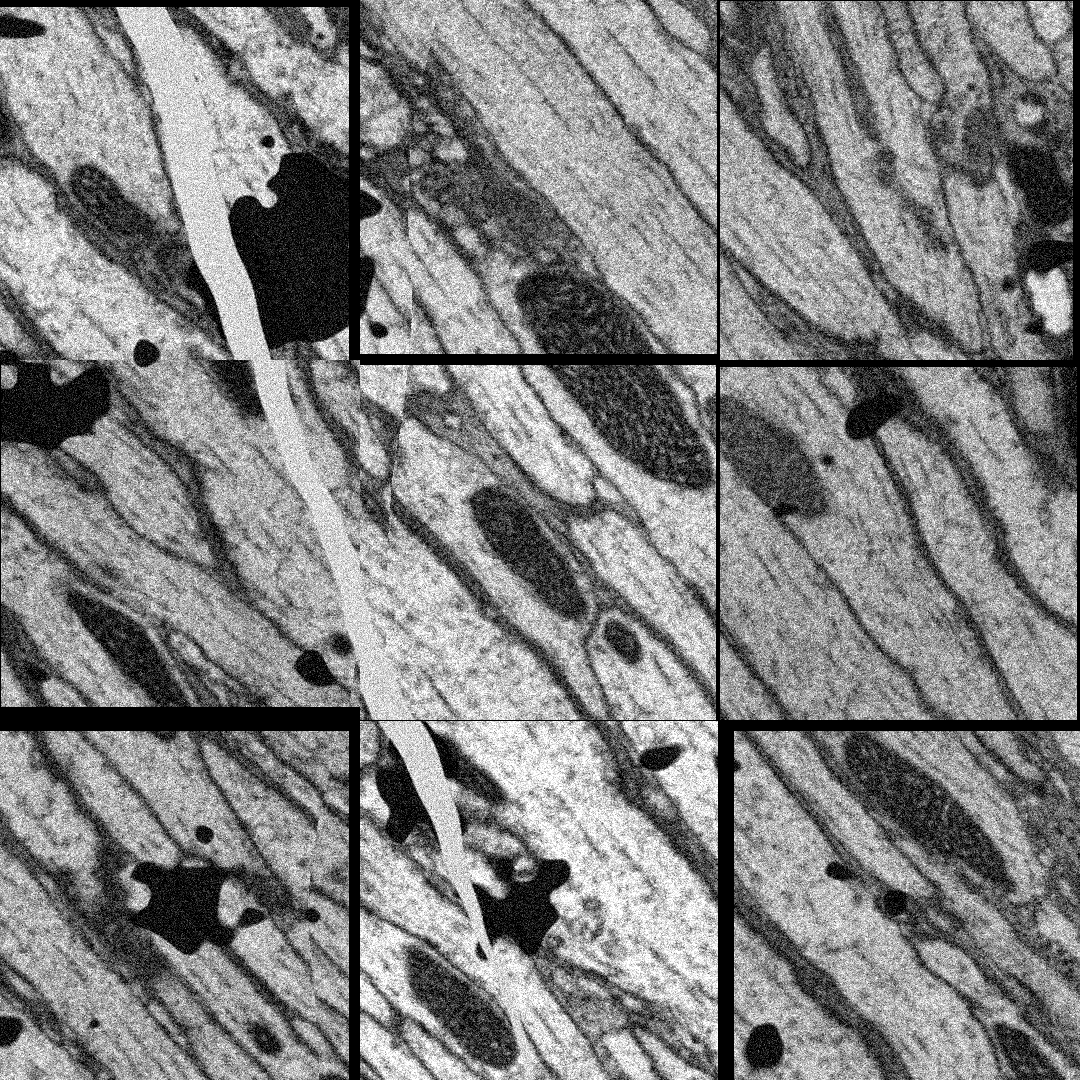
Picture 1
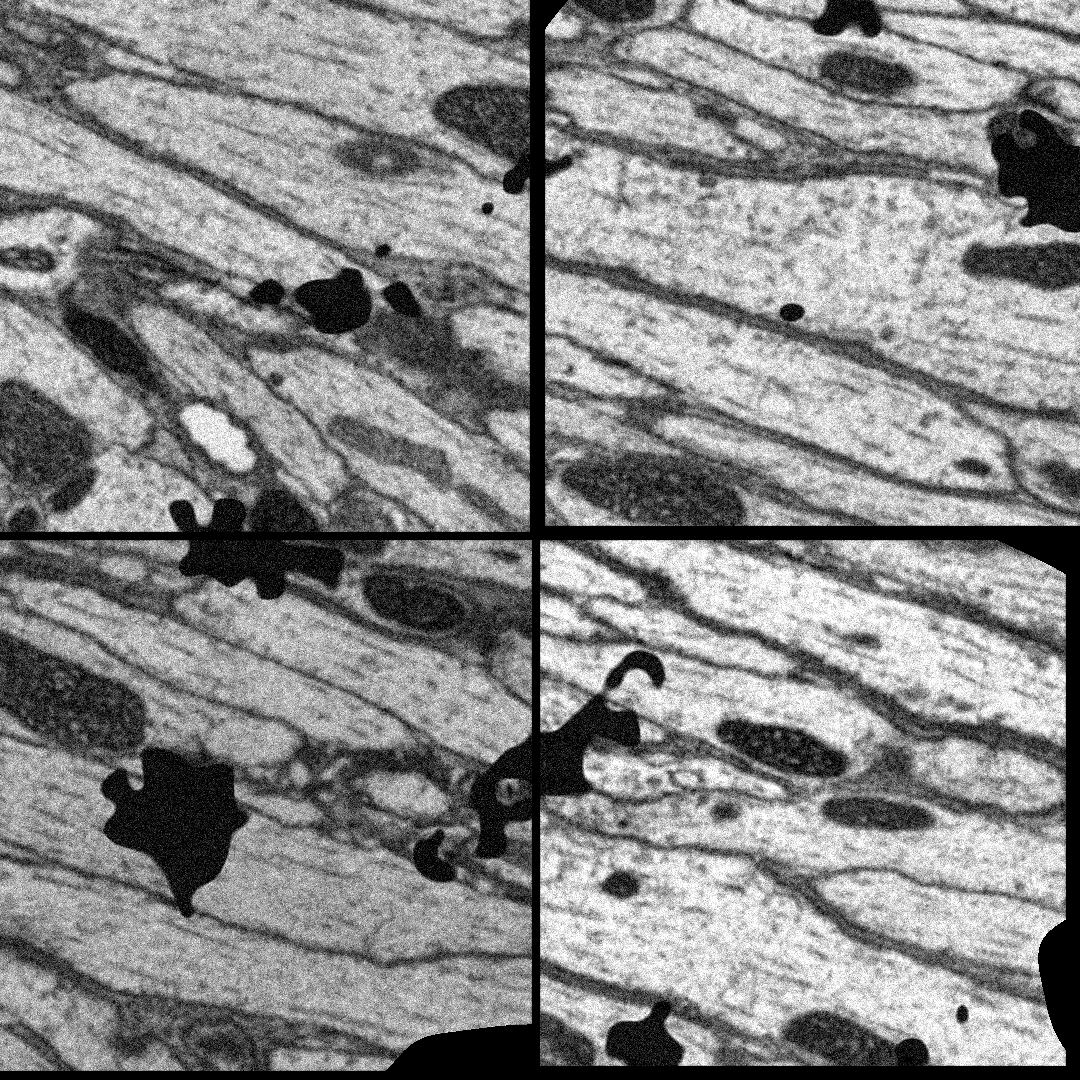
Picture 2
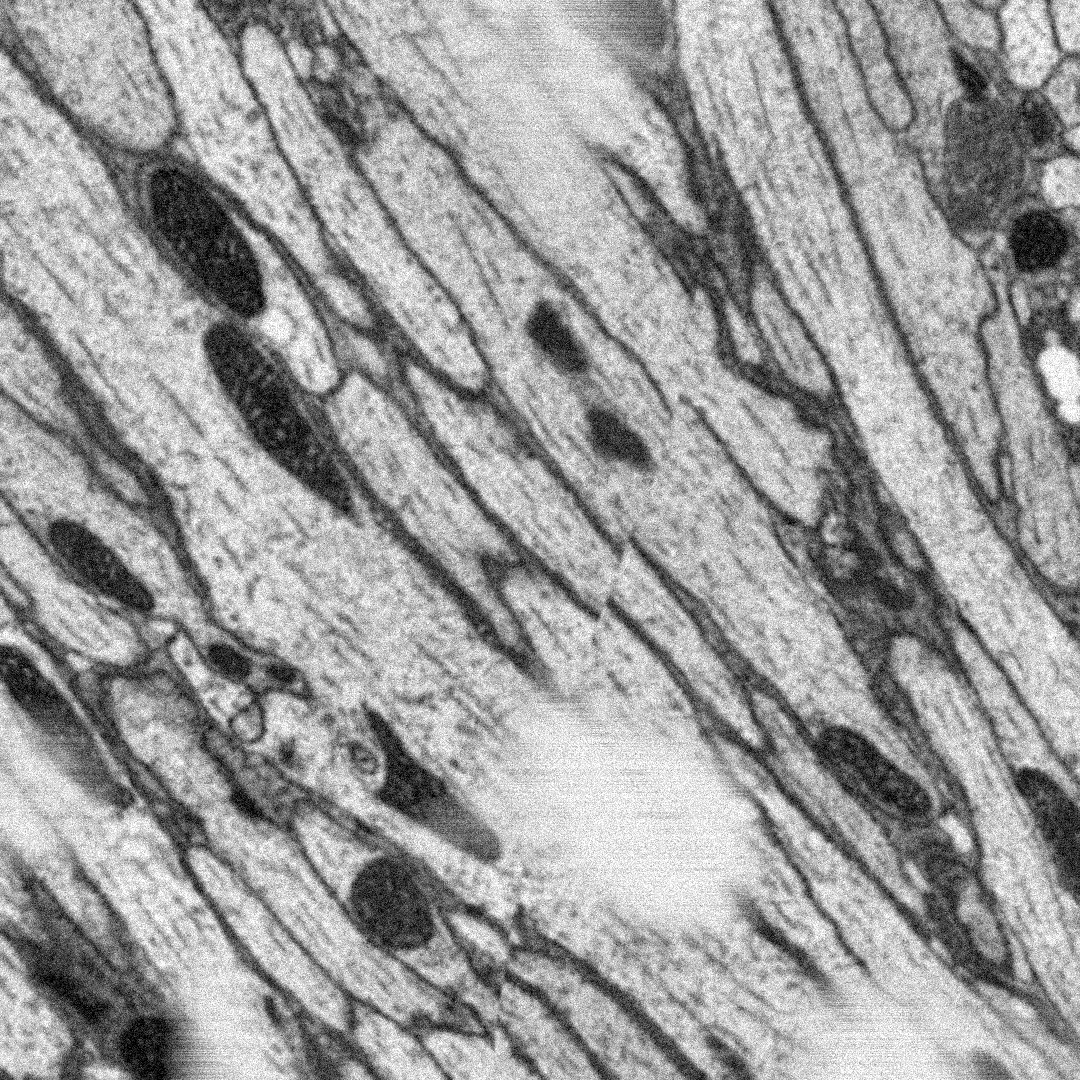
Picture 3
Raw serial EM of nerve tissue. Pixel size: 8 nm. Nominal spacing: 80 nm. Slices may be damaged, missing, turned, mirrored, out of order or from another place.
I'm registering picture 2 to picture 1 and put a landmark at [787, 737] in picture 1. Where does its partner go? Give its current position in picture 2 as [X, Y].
[788, 474]

